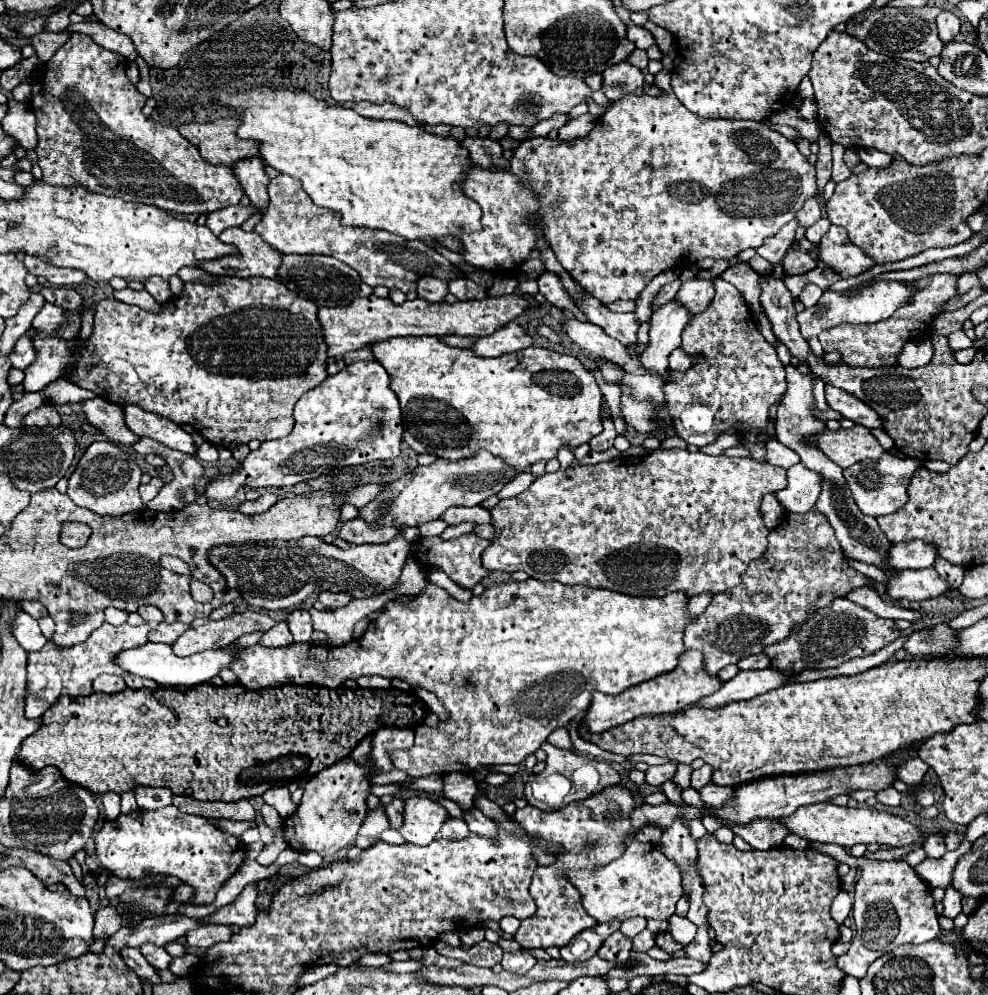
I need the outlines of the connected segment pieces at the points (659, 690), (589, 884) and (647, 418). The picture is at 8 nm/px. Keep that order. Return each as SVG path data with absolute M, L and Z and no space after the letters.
M686 650L686 656L682 656L682 664L678 664L676 672L668 672L666 676L656 676L654 680L648 680L646 684L638 684L638 688L628 688L618 696L606 696L602 692L594 692L584 724L590 728L590 732L606 732L642 714L664 714L664 712L672 714L688 706L694 706L704 696L714 694L716 690L720 690L722 684L724 682L718 676L706 672L704 656L700 650Z
M636 838L630 840L624 854L610 864L594 870L566 870L564 876L580 892L584 910L600 924L612 920L624 922L634 916L668 920L682 896L678 866L666 860L656 844L644 844Z
M622 386L622 416L628 426L632 426L638 434L656 434L658 438L676 436L672 426L672 416L666 404L656 404L652 400L636 400L630 388Z

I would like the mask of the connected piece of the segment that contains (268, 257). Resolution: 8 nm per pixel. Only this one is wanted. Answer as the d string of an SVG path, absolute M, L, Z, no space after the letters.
M226 228L218 238L226 244L236 246L238 254L222 256L220 260L200 262L200 268L204 268L206 272L210 274L230 272L240 278L250 278L250 276L274 278L276 276L282 254L270 248L262 240L262 236L258 236L256 232L244 232L242 228Z

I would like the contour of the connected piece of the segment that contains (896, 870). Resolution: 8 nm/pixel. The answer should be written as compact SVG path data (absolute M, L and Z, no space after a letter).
M860 858L856 860L860 878L854 892L852 916L856 920L856 936L850 950L840 956L838 968L844 974L862 978L868 966L882 954L892 952L902 944L922 944L934 940L940 934L938 914L934 910L934 898L930 886L914 872L906 862L876 862Z

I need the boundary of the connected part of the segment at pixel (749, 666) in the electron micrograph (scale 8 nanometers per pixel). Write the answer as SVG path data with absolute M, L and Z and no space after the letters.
M754 654L738 662L740 670L764 670L772 664L772 658L768 654Z

